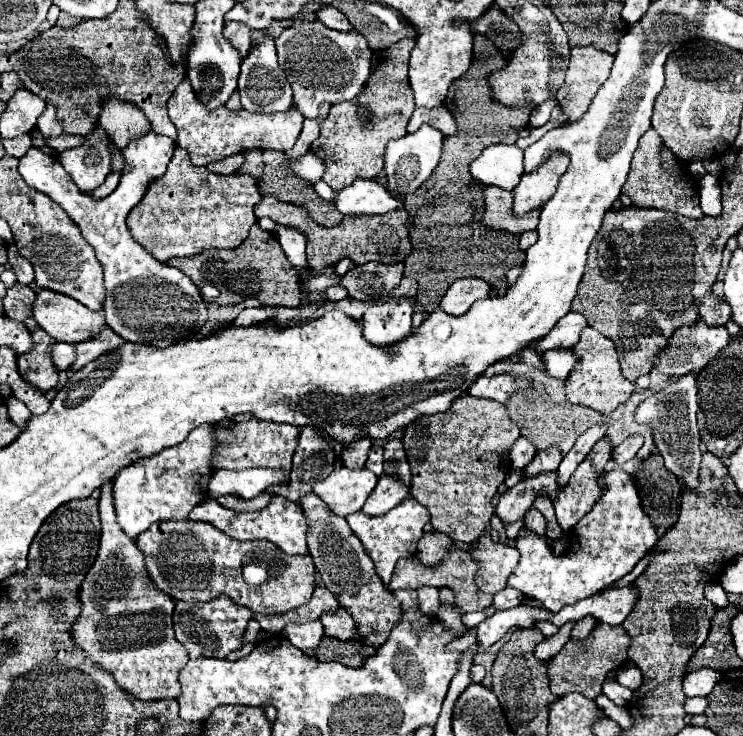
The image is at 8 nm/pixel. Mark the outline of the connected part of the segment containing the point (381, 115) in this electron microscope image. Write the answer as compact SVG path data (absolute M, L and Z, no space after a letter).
M400 40L386 50L372 54L372 72L362 92L350 100L330 108L322 120L320 136L312 144L312 152L326 162L322 180L332 188L350 186L358 178L376 178L384 168L386 144L406 134L406 124L414 112L414 96L408 84L408 56L414 42Z

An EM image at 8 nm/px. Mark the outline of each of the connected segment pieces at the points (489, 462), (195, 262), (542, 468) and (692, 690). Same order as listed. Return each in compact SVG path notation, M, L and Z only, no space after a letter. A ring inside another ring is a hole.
M460 396L446 412L424 414L404 428L404 450L412 470L412 496L424 504L432 516L430 524L434 530L448 534L456 542L476 542L490 518L494 516L494 496L504 484L510 470L510 448L520 438L520 430L510 422L504 404L490 398Z
M258 224L250 228L248 238L238 248L204 250L194 258L172 258L168 264L182 270L200 288L206 302L224 306L224 304L240 304L246 298L256 298L264 306L270 304L294 308L300 304L300 290L296 288L300 280L298 270L288 262L274 234L262 230Z
M548 448L548 450L536 452L532 462L522 470L522 476L524 478L534 478L534 476L544 474L544 472L554 472L558 468L560 460L562 460L562 456L560 456L558 448Z
M698 668L694 672L688 672L684 676L684 694L688 698L694 696L708 696L714 688L714 684L720 680L720 672L710 670L710 668Z

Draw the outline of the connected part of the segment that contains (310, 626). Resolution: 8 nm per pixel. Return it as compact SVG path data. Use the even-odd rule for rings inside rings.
M320 620L306 622L306 624L286 624L284 634L298 650L306 652L306 650L312 650L320 642L320 638L324 636L324 628Z

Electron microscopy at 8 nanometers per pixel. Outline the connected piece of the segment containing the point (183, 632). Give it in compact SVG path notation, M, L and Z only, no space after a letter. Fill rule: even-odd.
M218 596L208 602L176 602L174 608L174 632L178 642L188 650L190 658L226 658L230 652L236 652L244 644L244 632L248 626L248 620L254 618L252 610L246 606L238 606L228 596Z

